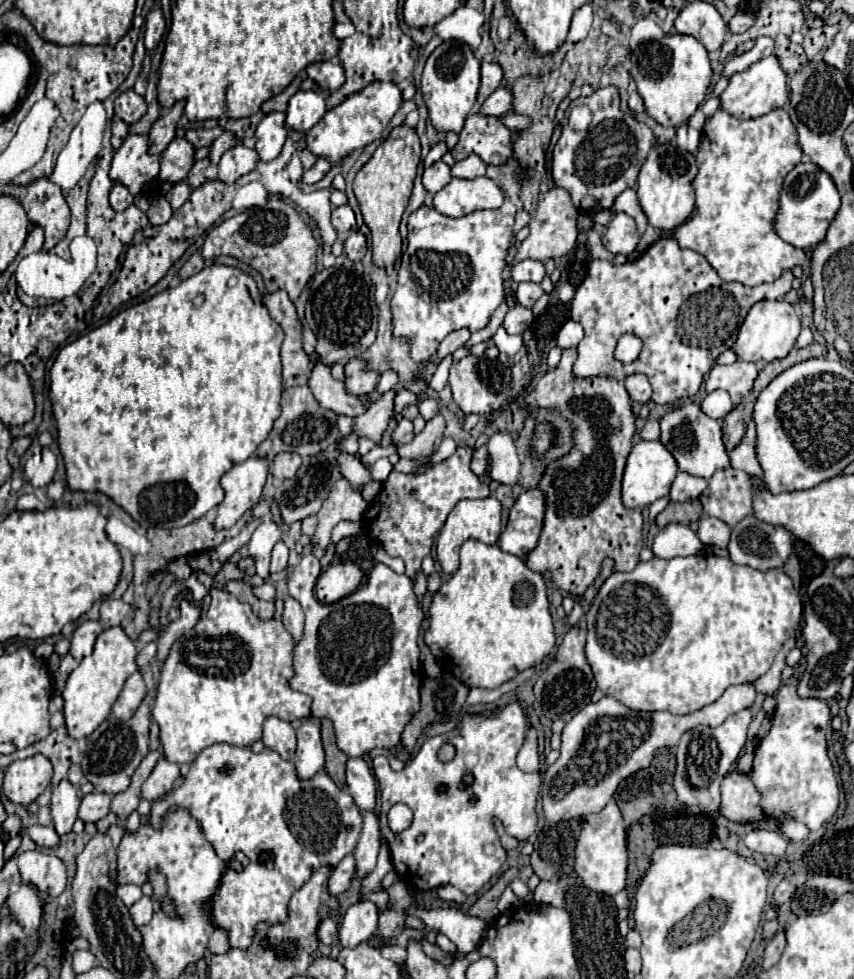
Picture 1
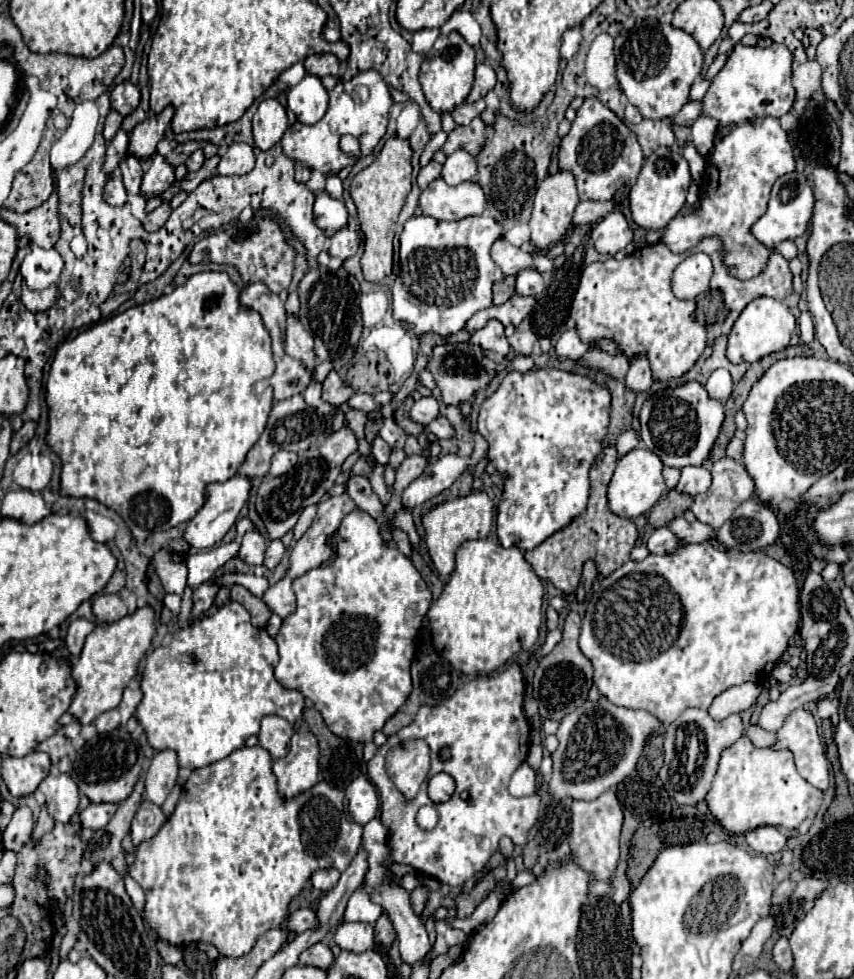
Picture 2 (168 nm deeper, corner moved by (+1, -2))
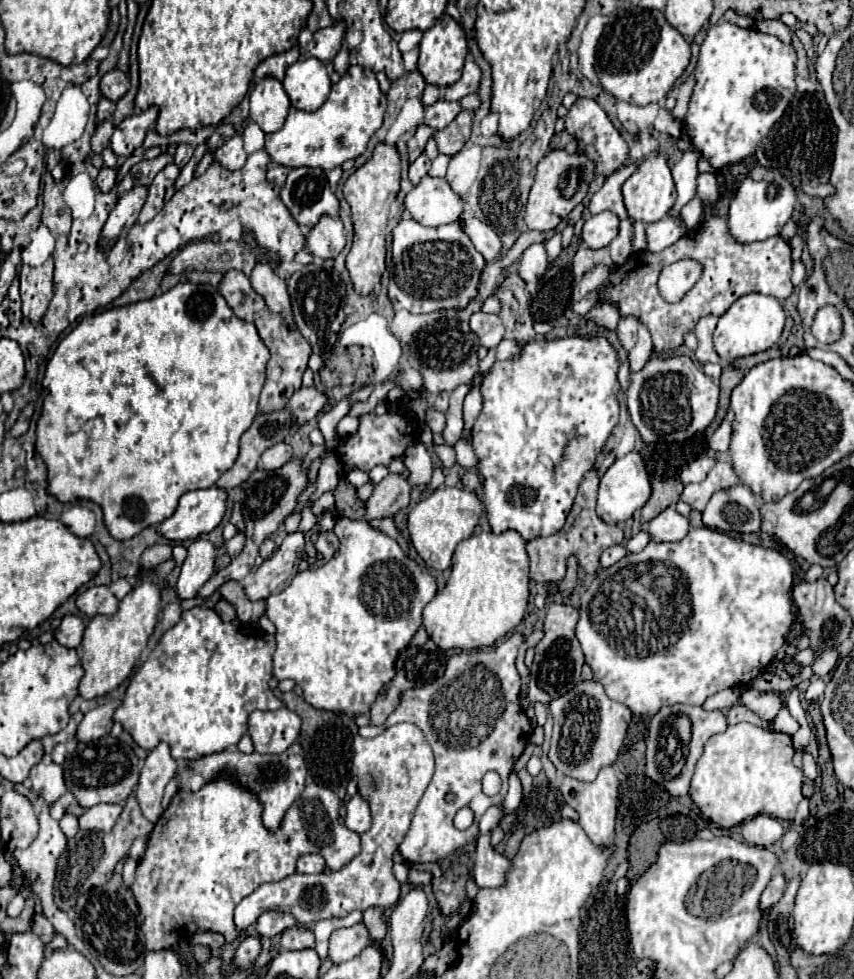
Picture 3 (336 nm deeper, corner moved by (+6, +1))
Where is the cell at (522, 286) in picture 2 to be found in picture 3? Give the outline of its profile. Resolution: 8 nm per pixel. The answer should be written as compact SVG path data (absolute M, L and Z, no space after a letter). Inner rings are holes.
M543 242L531 244L523 252L521 266L519 266L519 276L525 282L531 282L531 280L539 280L545 274L545 270L547 270L547 250L545 250L545 244Z

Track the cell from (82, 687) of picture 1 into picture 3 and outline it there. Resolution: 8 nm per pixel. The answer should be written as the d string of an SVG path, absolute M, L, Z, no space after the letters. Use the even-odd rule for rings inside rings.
M147 580L135 586L121 600L119 610L115 614L91 618L89 626L85 628L83 644L81 644L81 664L85 676L81 678L79 694L83 698L91 700L103 696L129 678L139 654L143 652L143 648L149 642L149 636L153 634L159 610L161 610L161 590L157 584Z

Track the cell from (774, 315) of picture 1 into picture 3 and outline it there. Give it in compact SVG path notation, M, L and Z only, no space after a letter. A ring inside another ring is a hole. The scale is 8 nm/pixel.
M765 294L741 296L731 304L731 308L725 314L719 316L717 328L713 332L715 352L723 360L729 360L729 362L733 362L735 358L741 358L741 356L751 356L751 354L763 352L779 340L779 336L783 332L783 324L785 324L785 312L777 298L765 296Z

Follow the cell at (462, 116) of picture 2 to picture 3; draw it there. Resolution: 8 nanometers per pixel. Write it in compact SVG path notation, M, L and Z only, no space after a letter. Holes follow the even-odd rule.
M437 100L433 106L425 108L425 116L423 116L423 124L431 126L433 130L443 130L449 122L453 122L453 118L461 112L459 102L445 102L445 100Z

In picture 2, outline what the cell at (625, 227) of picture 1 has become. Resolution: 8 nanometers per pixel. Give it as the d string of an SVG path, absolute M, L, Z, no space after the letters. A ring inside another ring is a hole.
M612 211L594 225L592 241L598 253L616 255L632 241L632 229L620 211Z

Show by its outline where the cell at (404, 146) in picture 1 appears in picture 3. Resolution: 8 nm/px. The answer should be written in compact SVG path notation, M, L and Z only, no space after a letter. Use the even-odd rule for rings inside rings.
M377 144L371 160L367 160L359 170L355 170L343 186L343 196L351 206L351 220L355 226L353 246L351 252L347 254L347 270L355 286L355 292L361 296L371 294L373 288L379 284L381 274L385 272L387 222L389 222L389 208L399 192L399 180L401 180L399 174L401 174L401 160L397 148L387 144Z

